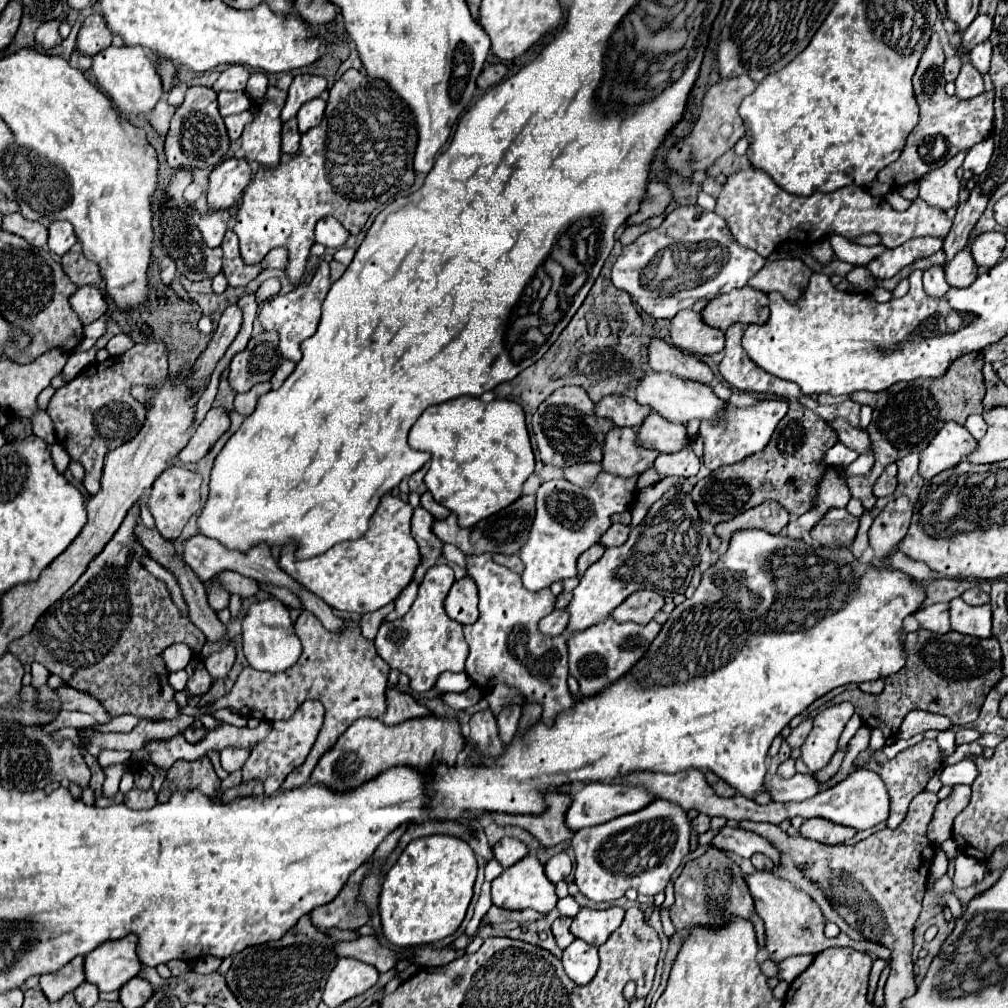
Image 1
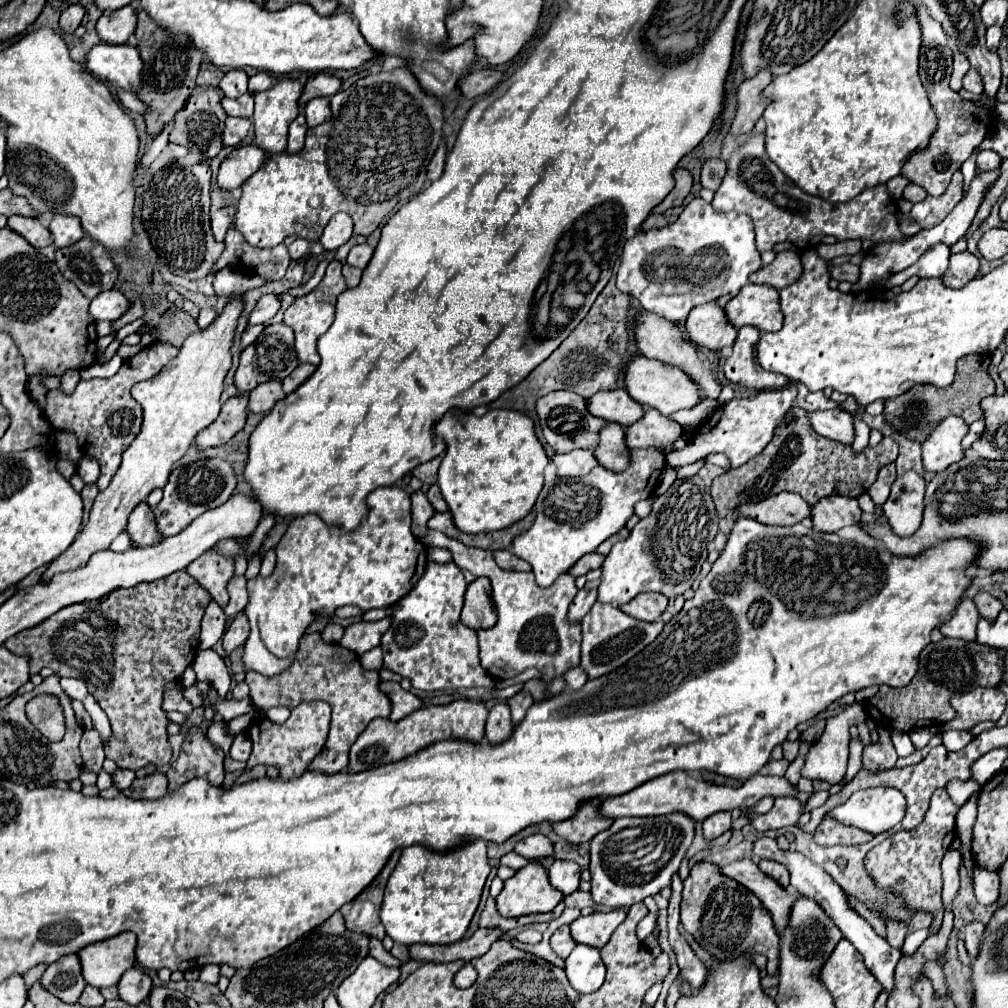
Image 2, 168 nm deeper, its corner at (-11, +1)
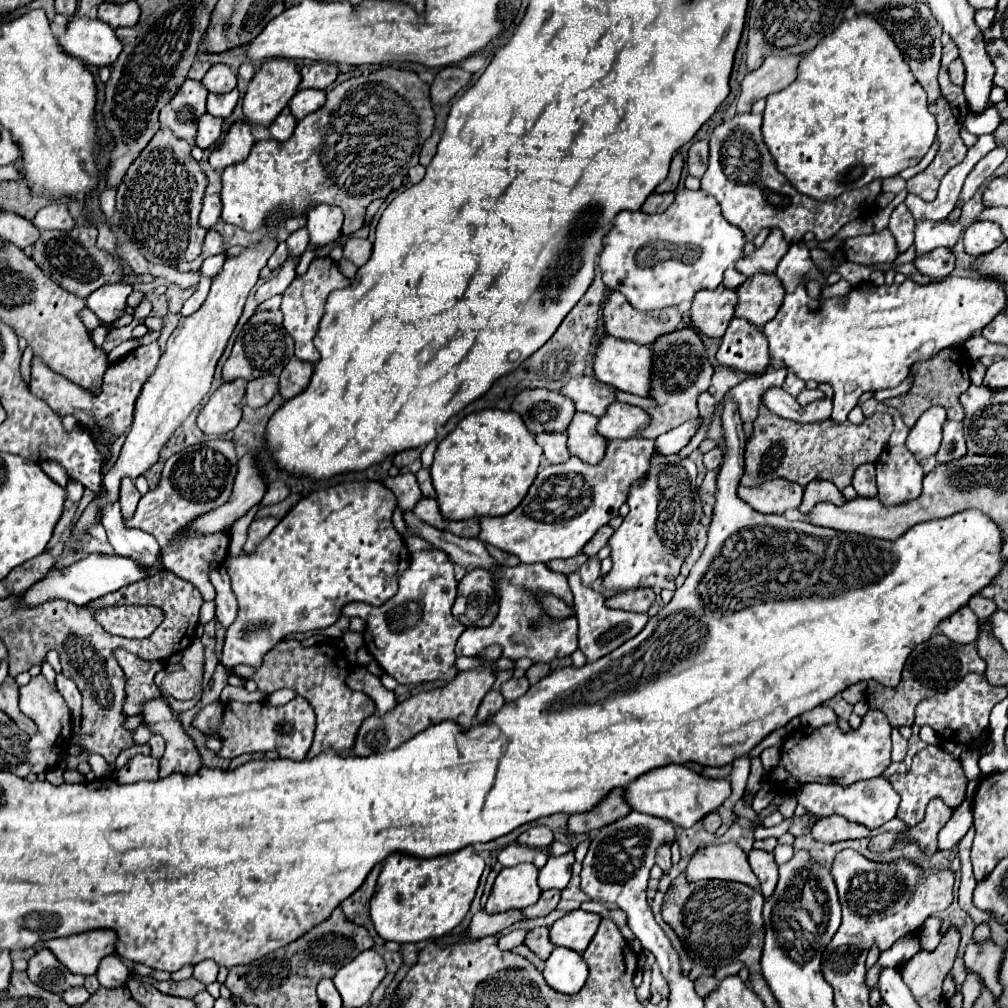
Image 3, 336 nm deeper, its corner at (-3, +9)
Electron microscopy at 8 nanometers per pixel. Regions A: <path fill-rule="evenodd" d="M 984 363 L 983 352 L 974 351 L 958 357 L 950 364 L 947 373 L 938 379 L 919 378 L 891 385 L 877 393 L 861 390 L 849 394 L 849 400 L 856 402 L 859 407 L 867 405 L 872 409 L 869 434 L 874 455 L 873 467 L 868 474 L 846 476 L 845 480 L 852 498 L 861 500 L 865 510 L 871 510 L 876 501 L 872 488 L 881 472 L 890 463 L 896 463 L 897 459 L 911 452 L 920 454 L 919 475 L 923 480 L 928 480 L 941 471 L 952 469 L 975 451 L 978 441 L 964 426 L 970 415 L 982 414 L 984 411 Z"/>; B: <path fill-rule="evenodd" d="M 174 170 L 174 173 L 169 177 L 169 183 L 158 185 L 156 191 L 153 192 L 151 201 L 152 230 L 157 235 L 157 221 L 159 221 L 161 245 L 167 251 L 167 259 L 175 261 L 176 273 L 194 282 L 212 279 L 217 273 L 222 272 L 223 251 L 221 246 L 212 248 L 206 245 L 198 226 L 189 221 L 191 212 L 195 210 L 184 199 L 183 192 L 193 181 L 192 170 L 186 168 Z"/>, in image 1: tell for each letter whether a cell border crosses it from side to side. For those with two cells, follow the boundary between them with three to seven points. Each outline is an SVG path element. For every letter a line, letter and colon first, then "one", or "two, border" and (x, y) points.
A: two, border (963, 426), (956, 421), (947, 420), (920, 453)
B: one

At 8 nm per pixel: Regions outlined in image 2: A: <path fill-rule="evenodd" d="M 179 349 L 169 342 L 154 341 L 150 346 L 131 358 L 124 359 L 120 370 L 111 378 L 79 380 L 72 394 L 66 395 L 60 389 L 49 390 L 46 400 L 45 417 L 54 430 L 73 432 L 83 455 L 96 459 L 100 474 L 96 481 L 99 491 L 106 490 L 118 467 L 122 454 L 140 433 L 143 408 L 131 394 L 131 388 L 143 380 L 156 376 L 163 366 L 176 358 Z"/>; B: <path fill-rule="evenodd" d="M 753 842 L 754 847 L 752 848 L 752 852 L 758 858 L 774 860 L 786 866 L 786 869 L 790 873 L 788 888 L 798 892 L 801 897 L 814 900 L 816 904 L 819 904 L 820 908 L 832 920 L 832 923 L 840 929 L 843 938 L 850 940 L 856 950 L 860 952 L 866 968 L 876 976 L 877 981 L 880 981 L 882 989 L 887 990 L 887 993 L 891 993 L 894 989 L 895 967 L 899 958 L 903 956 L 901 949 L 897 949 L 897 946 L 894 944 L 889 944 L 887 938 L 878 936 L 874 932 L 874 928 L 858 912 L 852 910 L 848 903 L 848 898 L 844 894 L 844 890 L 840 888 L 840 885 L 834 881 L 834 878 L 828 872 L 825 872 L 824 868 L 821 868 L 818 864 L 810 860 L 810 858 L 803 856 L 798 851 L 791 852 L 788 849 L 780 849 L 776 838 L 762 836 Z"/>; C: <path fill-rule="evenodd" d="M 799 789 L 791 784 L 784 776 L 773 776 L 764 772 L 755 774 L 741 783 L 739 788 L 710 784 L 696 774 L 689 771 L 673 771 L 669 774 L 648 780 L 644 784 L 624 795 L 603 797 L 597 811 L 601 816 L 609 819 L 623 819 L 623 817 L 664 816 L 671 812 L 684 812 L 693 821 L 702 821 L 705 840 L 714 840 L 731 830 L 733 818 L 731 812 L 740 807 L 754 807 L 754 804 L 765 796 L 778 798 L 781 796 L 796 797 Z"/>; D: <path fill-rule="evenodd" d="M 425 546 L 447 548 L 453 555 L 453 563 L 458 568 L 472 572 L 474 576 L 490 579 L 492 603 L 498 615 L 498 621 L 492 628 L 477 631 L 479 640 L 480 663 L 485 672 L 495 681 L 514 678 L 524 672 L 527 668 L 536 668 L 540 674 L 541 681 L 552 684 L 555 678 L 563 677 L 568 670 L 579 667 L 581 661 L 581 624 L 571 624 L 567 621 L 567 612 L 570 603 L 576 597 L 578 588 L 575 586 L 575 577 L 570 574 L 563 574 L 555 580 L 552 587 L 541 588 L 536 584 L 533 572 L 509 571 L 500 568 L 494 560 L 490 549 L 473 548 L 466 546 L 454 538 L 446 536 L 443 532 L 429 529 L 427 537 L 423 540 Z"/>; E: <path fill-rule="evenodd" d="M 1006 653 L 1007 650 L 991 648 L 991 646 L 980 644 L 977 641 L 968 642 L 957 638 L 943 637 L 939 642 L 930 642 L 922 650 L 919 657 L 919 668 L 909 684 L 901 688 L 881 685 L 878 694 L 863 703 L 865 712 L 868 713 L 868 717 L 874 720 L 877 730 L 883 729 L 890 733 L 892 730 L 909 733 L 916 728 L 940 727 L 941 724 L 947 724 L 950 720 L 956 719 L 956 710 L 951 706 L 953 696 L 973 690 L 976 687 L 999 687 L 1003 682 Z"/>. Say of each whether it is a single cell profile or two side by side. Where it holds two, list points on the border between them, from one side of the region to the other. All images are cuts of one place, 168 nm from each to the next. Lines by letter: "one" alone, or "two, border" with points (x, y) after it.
A: one
B: one
C: two, border (729, 811), (716, 811), (702, 821)
D: one
E: one

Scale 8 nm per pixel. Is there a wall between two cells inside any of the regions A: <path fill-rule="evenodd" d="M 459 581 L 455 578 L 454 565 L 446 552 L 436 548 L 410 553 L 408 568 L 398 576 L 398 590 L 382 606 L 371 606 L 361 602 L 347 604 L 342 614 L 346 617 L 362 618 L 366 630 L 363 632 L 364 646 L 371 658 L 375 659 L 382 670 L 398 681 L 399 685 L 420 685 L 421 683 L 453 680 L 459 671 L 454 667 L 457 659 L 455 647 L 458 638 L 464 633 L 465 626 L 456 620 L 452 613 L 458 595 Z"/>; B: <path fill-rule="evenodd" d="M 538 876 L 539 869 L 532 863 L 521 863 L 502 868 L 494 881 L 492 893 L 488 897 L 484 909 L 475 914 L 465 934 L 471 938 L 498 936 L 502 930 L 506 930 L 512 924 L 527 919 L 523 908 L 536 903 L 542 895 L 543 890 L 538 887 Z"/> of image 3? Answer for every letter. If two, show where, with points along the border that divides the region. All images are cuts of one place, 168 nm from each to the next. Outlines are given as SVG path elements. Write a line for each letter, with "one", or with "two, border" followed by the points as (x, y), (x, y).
A: one
B: two, border (483, 910), (489, 913), (511, 908), (522, 911)

